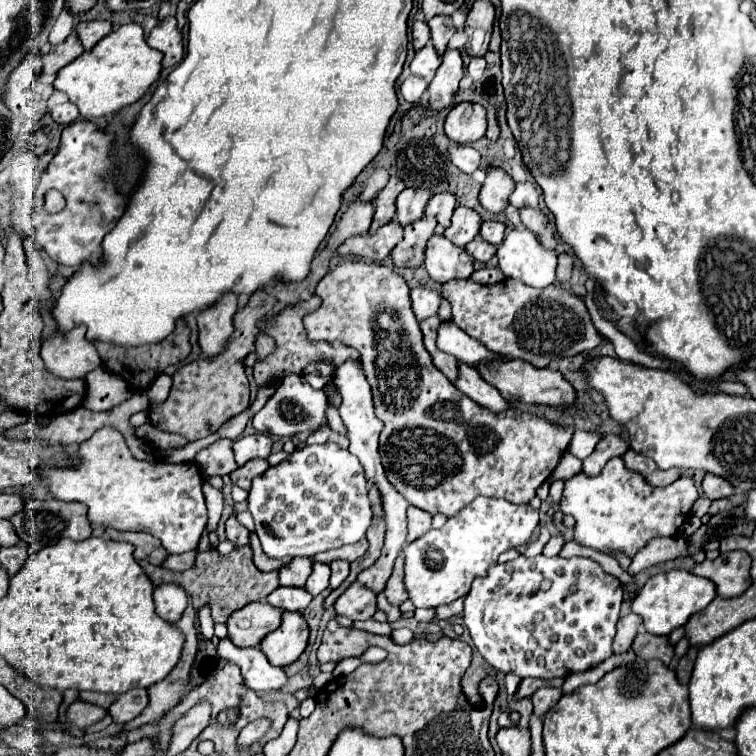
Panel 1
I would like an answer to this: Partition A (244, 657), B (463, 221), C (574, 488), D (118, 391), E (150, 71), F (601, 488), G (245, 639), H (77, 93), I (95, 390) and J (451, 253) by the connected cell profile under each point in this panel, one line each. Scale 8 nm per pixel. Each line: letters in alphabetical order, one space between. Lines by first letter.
A
B
C F
D I
E H
G
J

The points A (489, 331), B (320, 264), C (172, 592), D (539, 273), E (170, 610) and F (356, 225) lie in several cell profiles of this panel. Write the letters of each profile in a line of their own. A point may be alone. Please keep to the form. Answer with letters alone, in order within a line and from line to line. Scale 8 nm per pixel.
A
B F
C E
D

